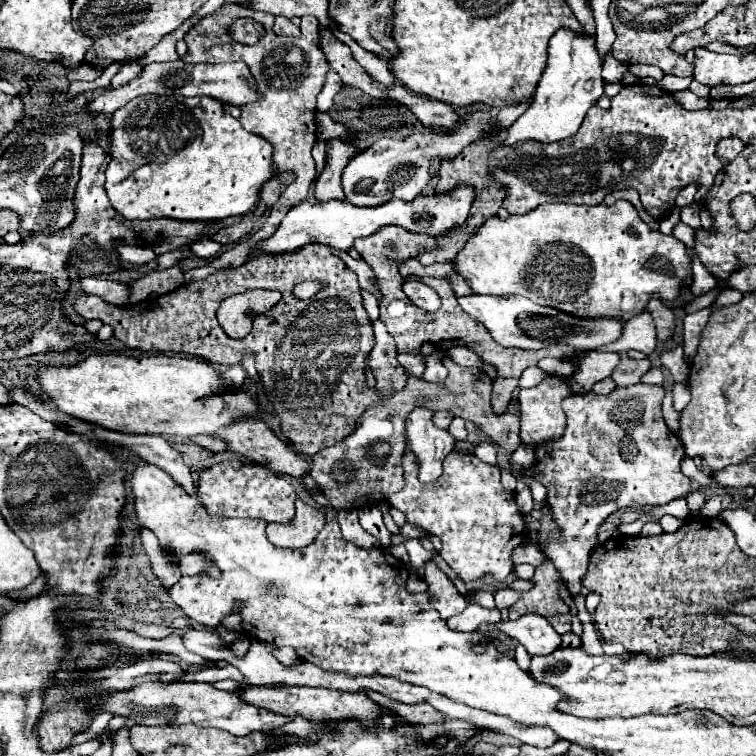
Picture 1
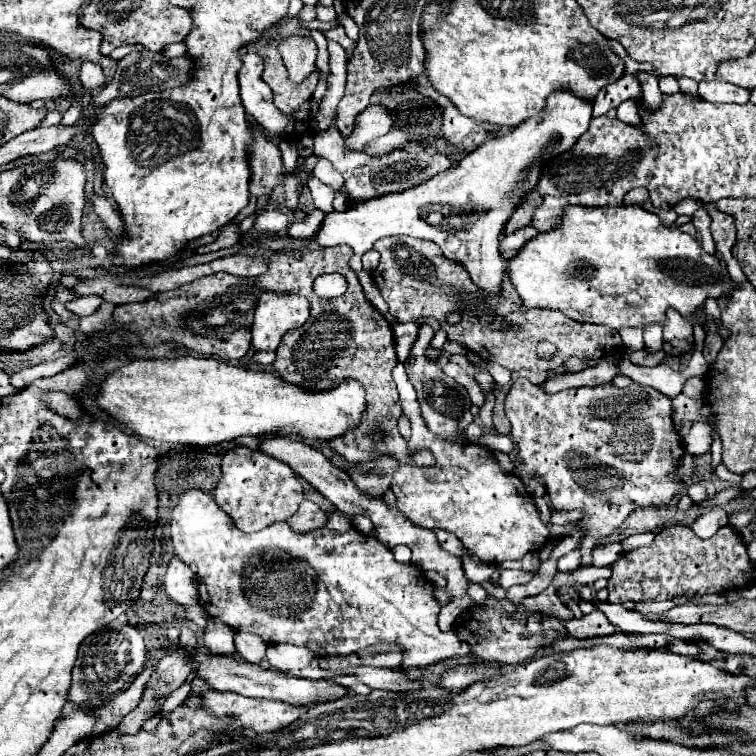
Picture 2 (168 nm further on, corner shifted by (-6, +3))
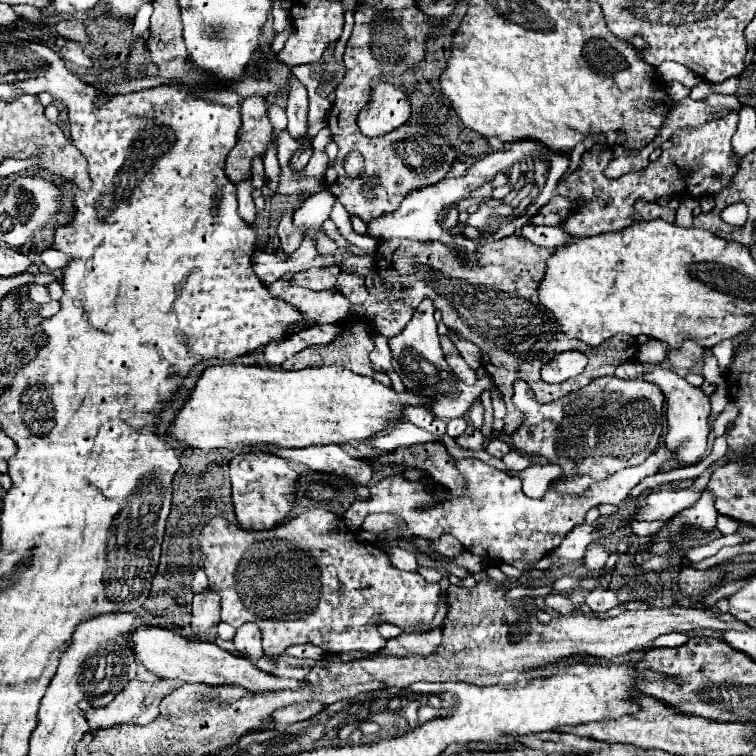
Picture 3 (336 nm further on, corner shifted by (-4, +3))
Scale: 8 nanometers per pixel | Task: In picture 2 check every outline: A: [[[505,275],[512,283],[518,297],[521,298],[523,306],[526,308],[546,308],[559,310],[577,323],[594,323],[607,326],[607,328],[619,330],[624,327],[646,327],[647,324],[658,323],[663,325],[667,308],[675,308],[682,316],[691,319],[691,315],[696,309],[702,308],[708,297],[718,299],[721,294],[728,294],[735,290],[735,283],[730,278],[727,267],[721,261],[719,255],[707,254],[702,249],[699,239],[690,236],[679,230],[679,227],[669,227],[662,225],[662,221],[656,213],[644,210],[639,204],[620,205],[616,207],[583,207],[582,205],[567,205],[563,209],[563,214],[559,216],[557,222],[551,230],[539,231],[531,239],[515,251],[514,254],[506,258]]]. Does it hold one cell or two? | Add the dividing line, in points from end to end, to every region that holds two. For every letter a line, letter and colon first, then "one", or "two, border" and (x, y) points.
A: one

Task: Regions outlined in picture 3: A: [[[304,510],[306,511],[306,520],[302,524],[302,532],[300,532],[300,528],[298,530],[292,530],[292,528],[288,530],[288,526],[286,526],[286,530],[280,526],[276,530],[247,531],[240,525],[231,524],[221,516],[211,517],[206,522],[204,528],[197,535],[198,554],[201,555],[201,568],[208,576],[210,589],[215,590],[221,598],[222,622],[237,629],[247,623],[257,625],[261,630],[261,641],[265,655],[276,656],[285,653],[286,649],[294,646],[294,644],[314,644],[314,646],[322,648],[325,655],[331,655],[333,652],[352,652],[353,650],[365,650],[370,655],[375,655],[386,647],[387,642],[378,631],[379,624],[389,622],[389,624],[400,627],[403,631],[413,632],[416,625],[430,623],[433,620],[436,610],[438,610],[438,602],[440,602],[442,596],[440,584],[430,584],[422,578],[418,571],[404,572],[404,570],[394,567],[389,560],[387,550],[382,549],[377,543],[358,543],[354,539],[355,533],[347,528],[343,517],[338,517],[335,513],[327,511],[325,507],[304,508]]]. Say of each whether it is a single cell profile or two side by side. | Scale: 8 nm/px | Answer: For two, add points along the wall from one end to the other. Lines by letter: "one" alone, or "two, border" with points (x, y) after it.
A: one

